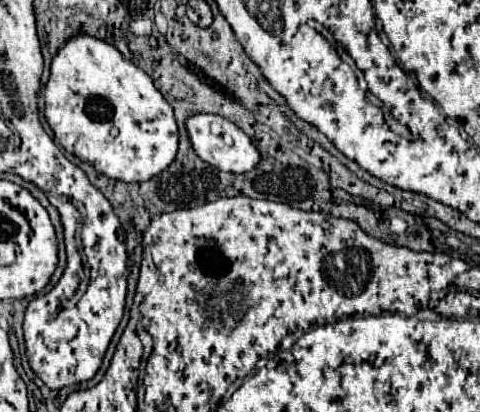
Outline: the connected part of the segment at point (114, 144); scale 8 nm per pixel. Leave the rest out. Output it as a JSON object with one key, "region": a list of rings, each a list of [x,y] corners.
{"region":[[[86,34],[70,38],[54,56],[50,78],[44,90],[46,120],[56,140],[82,162],[88,162],[100,174],[120,182],[146,182],[164,172],[178,152],[178,126],[172,106],[156,90],[150,76],[126,60],[112,44]]]}

